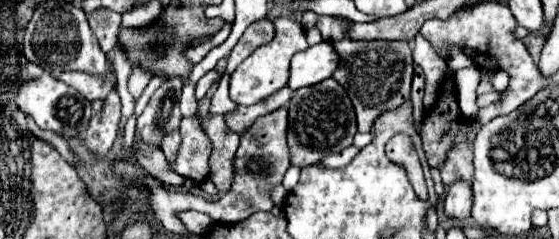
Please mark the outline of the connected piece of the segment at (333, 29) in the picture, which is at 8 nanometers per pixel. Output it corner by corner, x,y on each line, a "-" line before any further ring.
319,16
317,18
317,30
321,32
323,40
327,42
339,42
347,36
347,28
349,24
345,24
345,20
341,20
339,16

